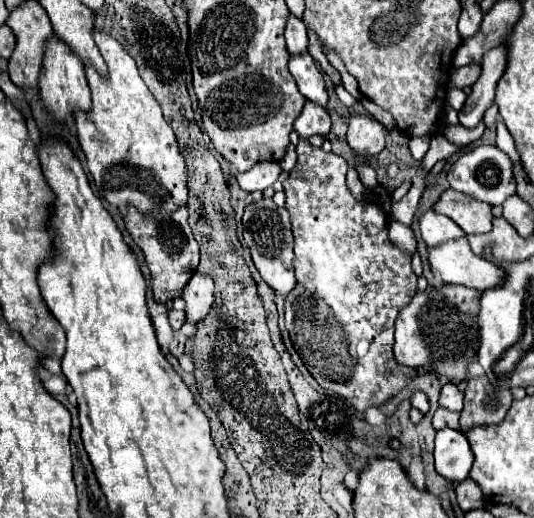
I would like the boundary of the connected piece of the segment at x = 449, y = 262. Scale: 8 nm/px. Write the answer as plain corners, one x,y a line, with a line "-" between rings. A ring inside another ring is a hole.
450,239
438,247
428,247
428,265
438,273
442,283
464,285
478,291
496,287
504,279
504,271
470,251
468,239

